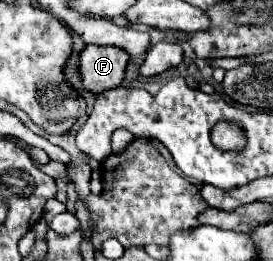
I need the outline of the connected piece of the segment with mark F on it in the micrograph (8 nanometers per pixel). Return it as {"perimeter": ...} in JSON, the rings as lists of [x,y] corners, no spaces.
{"perimeter":[[[89,44],[79,52],[79,76],[83,88],[91,94],[121,86],[129,54],[115,46]]]}

